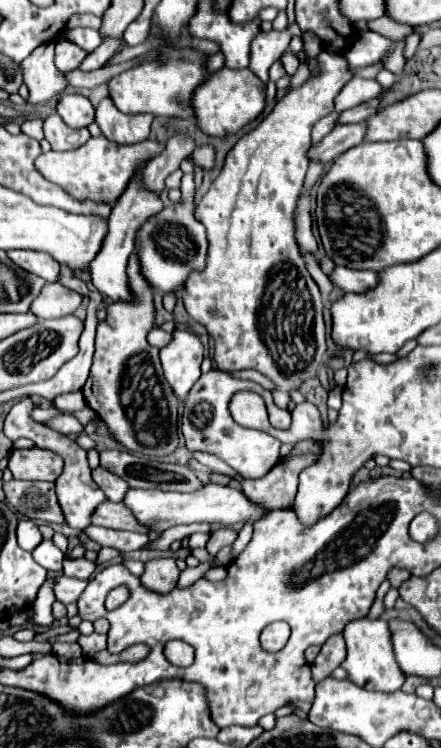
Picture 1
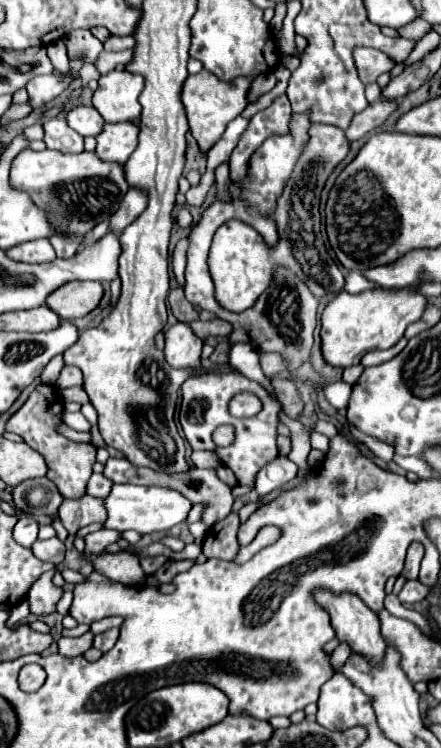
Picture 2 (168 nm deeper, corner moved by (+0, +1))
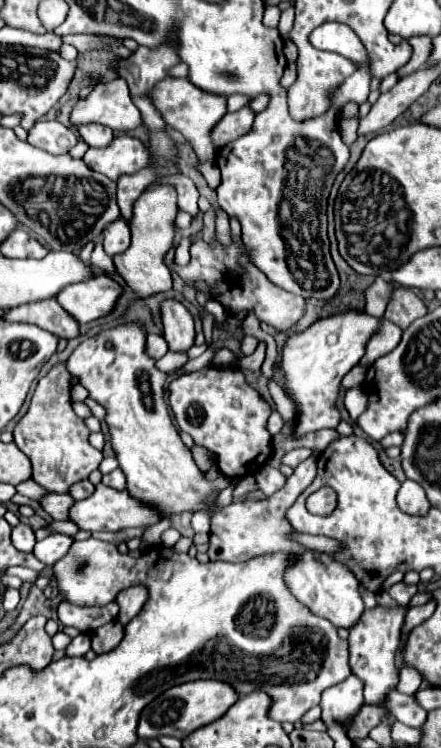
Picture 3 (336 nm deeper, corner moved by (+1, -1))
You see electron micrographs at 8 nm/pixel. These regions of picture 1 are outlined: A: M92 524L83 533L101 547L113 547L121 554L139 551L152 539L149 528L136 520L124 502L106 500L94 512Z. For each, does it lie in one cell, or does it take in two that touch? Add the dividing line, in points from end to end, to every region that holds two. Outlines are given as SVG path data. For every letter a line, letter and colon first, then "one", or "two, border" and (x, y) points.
A: two, border (93, 524), (112, 529), (131, 530), (149, 534)

